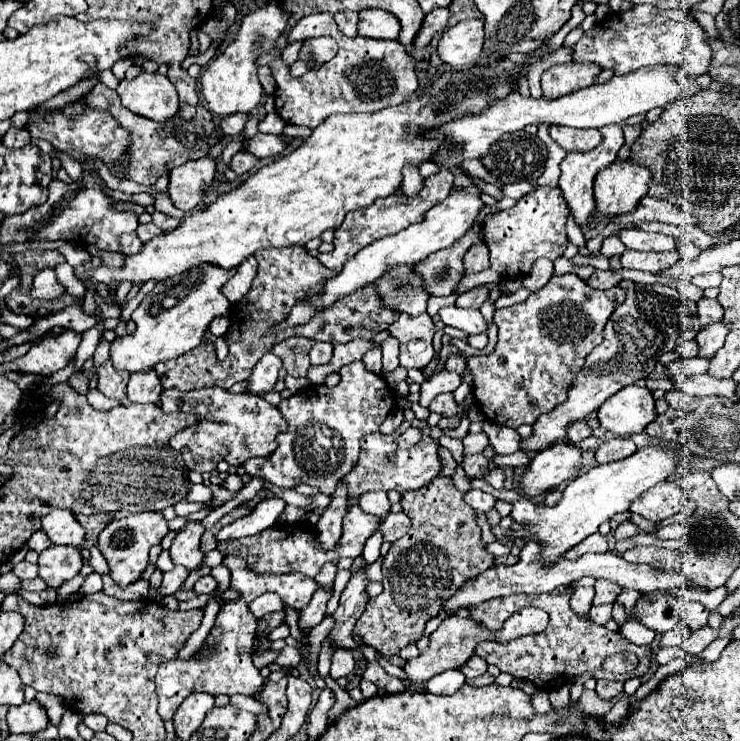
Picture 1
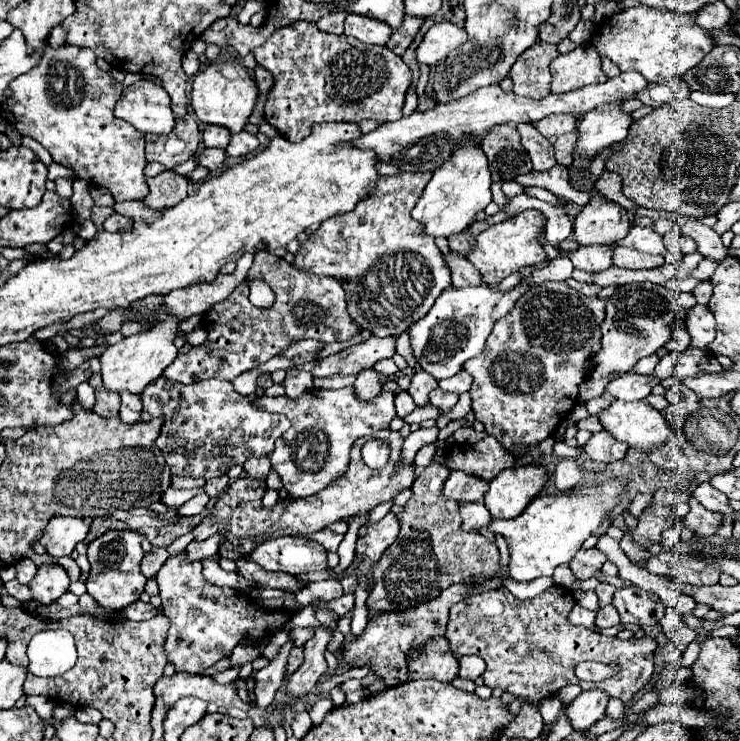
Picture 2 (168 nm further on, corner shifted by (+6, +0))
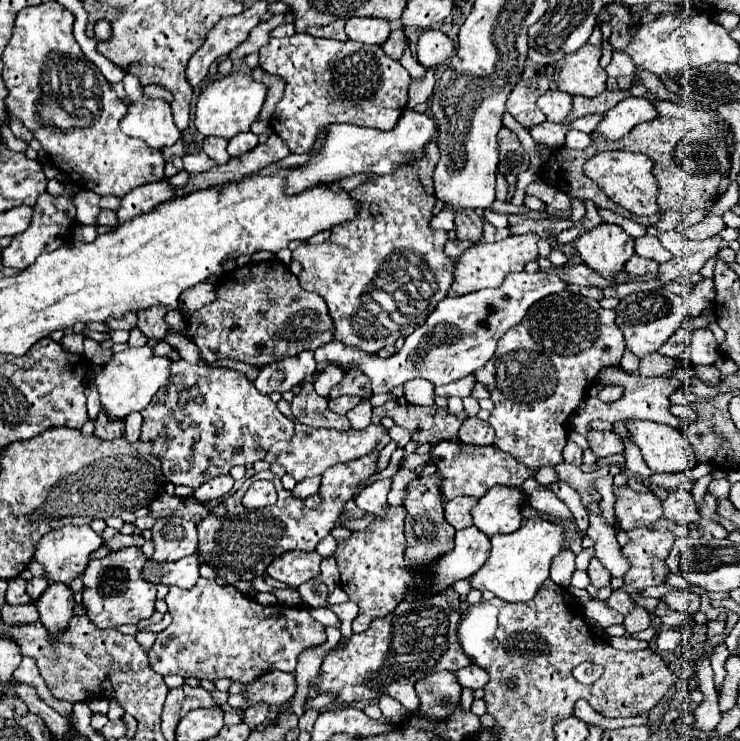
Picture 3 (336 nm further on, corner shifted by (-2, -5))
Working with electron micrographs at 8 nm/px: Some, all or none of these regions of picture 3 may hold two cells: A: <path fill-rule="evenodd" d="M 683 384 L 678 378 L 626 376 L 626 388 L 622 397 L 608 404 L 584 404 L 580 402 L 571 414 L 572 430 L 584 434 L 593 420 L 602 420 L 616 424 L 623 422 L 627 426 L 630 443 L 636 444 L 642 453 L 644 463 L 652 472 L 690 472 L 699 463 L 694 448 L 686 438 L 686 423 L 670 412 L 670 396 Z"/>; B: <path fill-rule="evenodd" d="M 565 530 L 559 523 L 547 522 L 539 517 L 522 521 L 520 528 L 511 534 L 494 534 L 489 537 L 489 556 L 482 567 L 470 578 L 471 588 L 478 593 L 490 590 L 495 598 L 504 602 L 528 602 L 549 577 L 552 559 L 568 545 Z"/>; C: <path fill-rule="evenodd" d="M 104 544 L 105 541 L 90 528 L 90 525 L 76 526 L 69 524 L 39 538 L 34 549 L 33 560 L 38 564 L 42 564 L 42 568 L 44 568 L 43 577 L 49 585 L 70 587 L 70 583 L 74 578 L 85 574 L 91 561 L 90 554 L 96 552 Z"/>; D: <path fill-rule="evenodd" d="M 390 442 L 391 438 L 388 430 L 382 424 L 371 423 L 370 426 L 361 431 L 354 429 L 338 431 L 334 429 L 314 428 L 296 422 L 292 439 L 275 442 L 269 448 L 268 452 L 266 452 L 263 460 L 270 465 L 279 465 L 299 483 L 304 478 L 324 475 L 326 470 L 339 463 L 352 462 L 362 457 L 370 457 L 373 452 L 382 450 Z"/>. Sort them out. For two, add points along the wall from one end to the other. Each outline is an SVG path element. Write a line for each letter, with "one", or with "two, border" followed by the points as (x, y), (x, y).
A: two, border (622, 421), (633, 418), (648, 419), (666, 423), (684, 431)
B: one
C: one
D: one

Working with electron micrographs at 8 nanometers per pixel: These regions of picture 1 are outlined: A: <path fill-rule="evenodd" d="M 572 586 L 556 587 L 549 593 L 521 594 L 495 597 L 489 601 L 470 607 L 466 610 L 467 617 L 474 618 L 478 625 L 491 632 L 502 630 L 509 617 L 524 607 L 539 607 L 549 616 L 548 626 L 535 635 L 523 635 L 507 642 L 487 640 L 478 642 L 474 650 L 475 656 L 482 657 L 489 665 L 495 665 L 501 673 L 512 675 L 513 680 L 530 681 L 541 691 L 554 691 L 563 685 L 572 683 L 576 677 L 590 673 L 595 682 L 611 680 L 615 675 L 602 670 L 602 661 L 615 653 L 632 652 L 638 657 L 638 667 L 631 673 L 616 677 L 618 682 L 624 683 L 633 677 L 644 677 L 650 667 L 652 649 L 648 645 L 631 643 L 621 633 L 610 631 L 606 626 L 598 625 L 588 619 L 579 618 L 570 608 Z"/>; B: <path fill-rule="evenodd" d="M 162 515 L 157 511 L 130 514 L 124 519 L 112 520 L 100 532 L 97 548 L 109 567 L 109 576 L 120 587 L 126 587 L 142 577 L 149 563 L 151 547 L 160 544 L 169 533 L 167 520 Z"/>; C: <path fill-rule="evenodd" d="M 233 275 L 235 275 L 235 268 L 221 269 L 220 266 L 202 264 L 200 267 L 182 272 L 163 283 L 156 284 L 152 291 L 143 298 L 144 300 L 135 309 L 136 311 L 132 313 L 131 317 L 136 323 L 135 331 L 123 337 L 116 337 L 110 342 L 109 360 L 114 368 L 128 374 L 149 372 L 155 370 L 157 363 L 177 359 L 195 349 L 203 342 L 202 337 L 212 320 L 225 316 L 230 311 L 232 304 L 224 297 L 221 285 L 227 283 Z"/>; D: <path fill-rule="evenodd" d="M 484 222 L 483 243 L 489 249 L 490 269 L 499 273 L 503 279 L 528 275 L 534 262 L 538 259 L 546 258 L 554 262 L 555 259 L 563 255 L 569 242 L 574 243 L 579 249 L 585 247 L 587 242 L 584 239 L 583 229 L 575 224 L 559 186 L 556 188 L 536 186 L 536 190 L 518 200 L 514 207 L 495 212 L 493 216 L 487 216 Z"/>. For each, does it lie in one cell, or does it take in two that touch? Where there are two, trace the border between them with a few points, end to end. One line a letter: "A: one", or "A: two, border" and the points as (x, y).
A: one
B: one
C: one
D: two, border (568, 211), (565, 219), (565, 233), (569, 241)

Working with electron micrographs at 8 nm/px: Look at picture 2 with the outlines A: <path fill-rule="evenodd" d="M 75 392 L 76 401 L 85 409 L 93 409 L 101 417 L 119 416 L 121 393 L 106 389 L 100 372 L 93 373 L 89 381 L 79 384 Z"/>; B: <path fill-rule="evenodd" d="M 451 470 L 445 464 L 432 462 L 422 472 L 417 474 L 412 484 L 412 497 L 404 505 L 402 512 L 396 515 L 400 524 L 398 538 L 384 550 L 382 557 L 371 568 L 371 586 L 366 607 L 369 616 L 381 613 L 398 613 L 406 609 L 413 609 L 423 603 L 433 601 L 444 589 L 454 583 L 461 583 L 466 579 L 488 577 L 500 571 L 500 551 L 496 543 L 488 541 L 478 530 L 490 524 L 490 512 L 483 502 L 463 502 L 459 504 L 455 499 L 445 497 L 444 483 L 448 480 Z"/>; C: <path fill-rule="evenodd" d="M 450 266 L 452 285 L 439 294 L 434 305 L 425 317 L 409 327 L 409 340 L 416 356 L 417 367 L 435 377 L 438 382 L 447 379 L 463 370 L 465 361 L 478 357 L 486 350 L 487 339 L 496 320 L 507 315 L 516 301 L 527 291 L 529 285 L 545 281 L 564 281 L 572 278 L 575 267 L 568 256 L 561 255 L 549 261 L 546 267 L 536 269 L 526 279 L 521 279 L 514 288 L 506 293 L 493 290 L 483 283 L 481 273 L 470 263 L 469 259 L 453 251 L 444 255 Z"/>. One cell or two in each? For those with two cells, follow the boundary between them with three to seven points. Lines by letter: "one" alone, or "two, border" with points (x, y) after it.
A: two, border (87, 381), (94, 390), (95, 395), (92, 408)
B: two, border (459, 504), (458, 512), (461, 518), (461, 526), (464, 529), (477, 530)
C: two, border (485, 284), (462, 288), (451, 286)

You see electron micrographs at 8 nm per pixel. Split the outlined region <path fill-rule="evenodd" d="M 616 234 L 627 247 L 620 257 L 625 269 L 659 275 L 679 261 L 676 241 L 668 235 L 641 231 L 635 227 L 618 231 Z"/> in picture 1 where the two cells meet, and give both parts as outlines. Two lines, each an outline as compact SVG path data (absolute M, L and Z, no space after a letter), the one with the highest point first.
M637 228L618 231L617 236L627 249L638 251L666 252L676 248L676 241L663 233L641 231Z
M676 248L666 252L626 249L620 257L620 262L625 269L646 271L659 275L671 265L675 265L679 258L680 255Z

